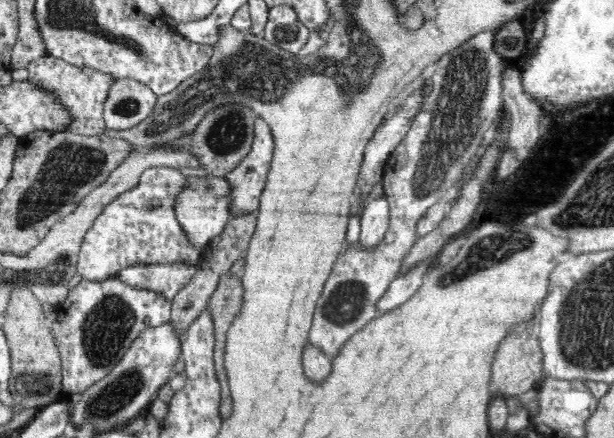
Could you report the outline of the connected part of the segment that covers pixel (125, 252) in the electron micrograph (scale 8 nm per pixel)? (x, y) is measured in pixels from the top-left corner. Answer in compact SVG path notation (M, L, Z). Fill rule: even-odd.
M155 166L145 169L140 176L137 187L119 194L115 200L104 206L95 216L95 222L84 235L84 242L80 247L79 259L76 264L76 275L79 280L102 282L104 279L116 277L121 270L135 265L189 265L198 266L202 256L202 248L195 247L191 238L182 229L174 209L174 198L186 189L194 175L181 172L178 169Z

